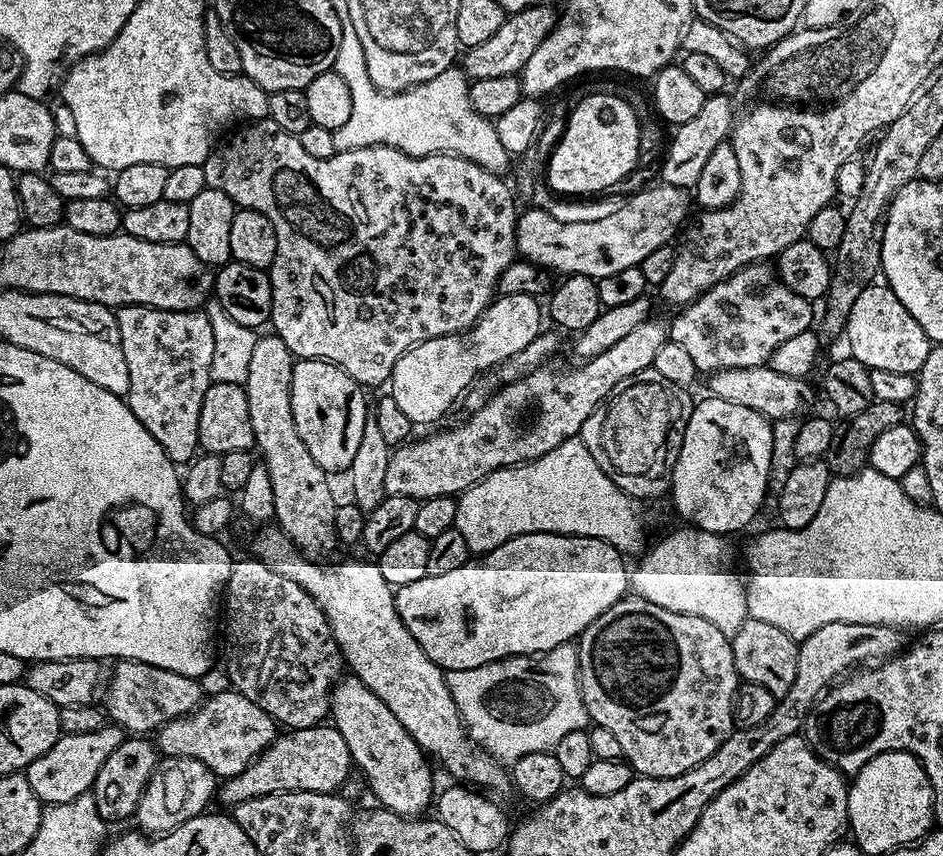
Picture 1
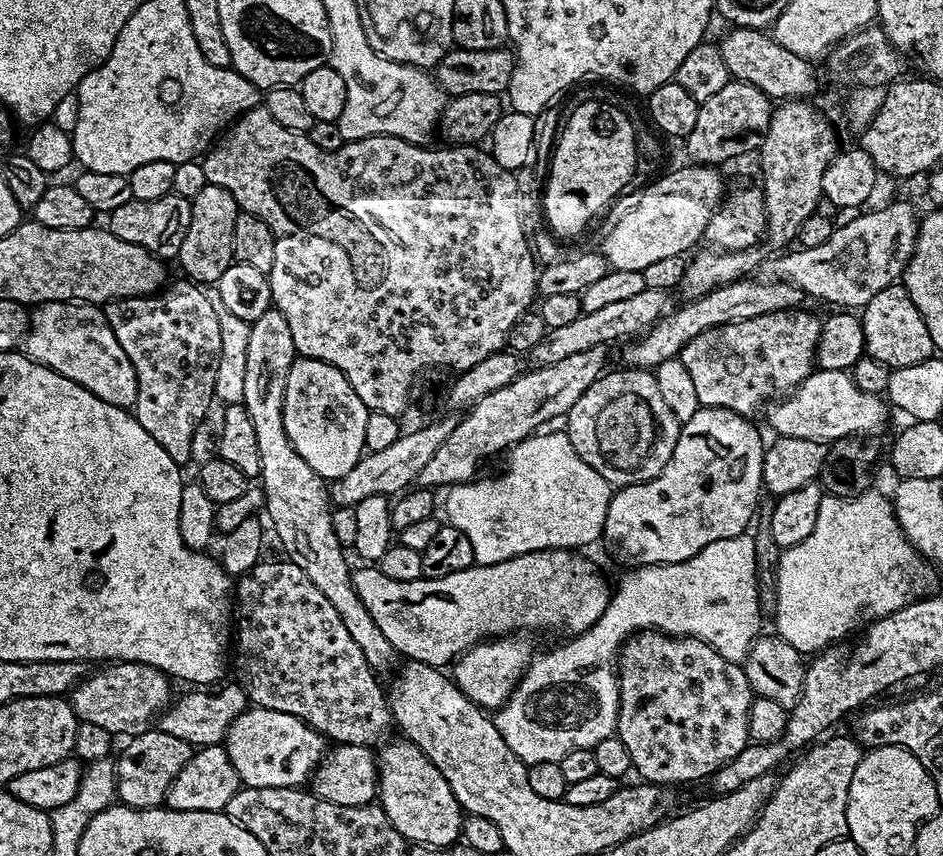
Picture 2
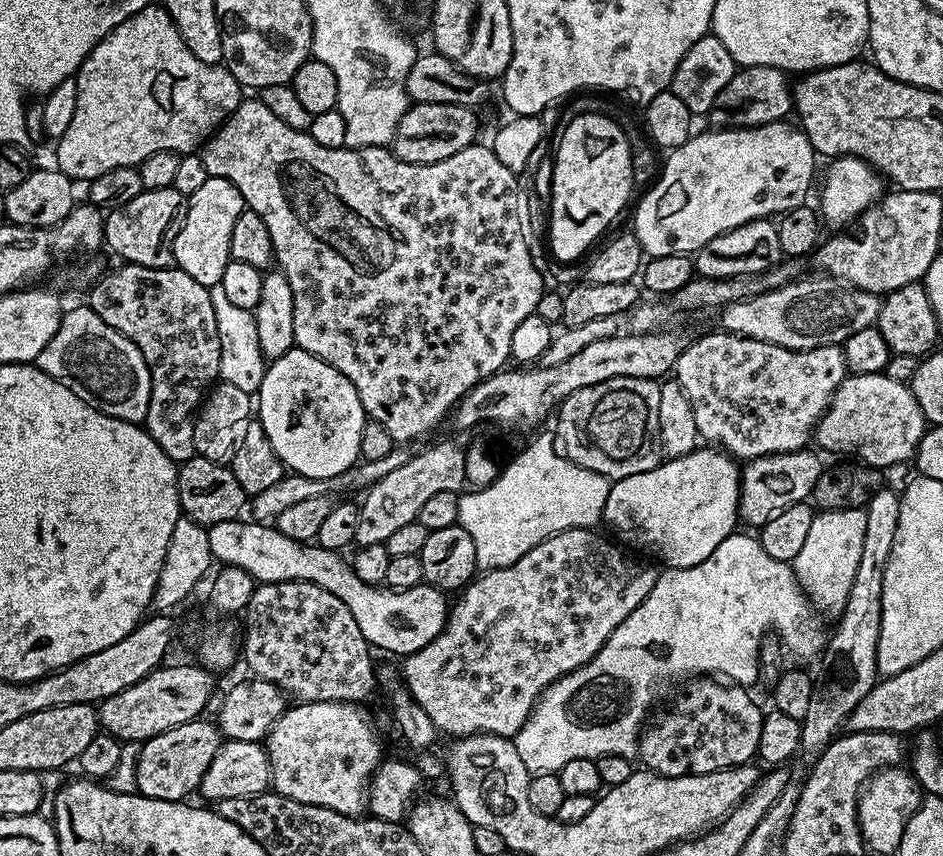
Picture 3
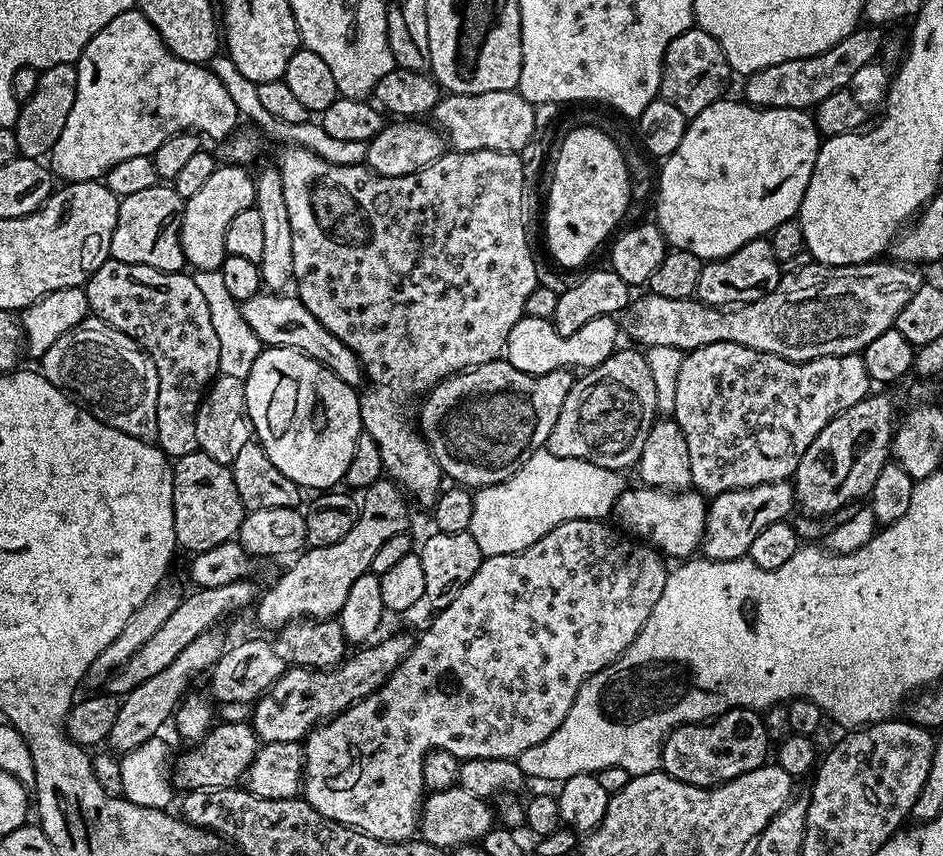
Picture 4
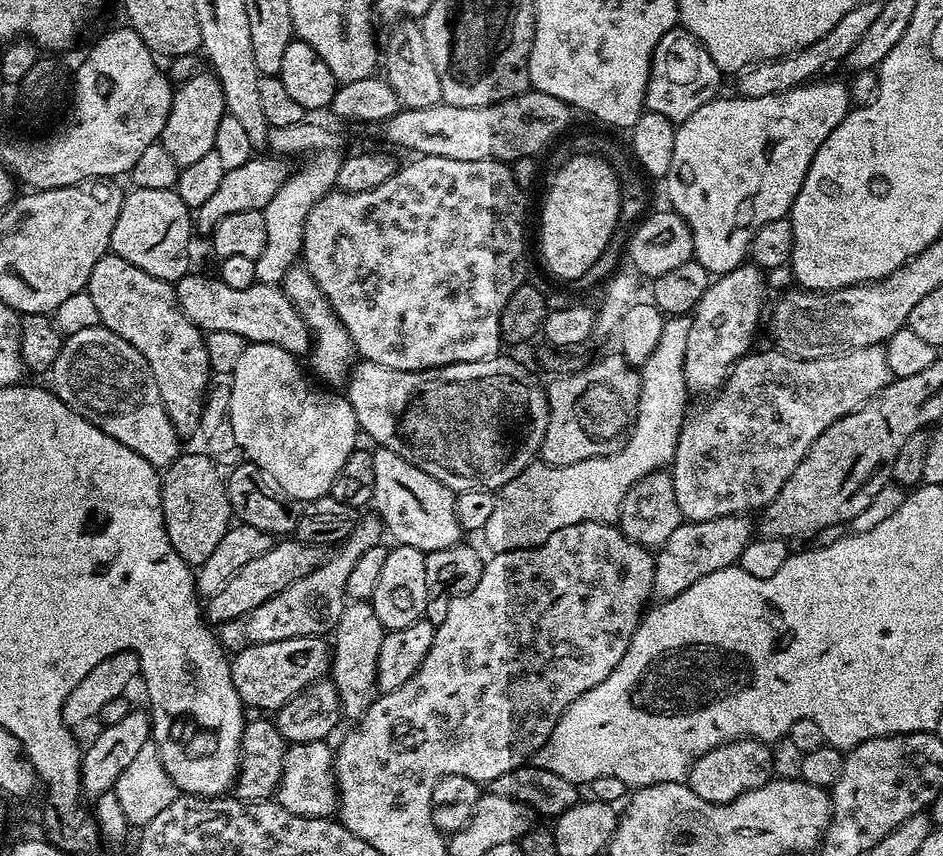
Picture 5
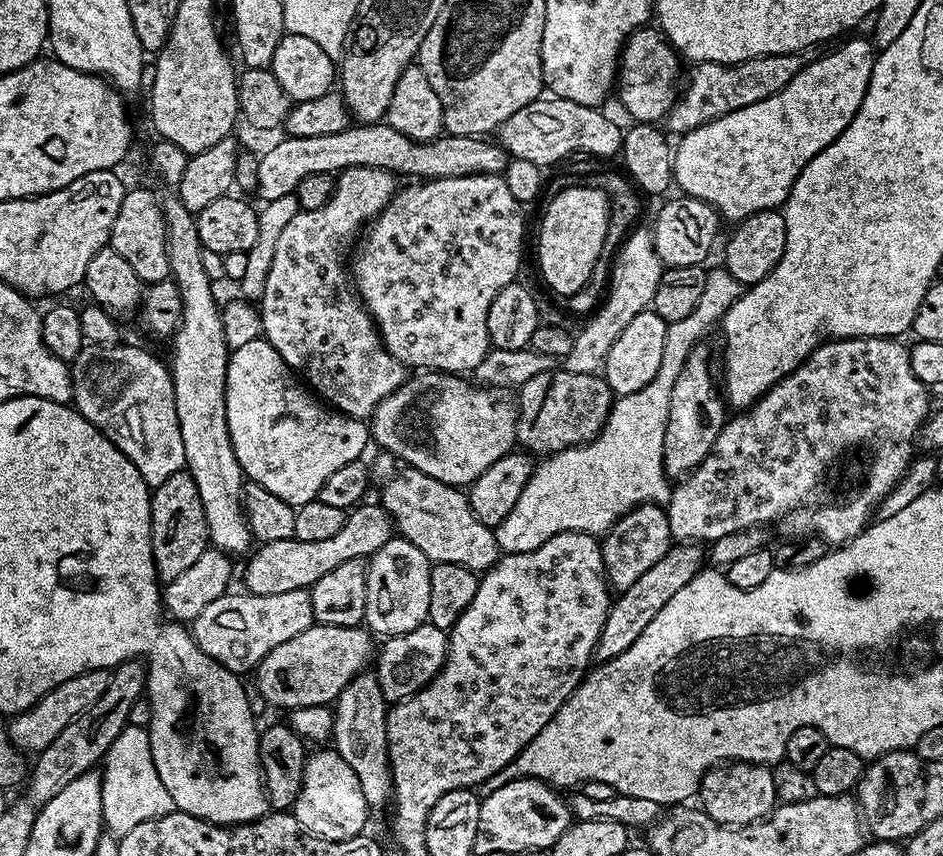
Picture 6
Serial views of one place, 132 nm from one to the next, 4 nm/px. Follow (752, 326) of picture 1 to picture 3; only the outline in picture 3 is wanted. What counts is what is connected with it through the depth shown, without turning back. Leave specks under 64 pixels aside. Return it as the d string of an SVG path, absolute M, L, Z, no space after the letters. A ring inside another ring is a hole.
M715 331L710 333L709 336L702 337L701 340L694 341L693 344L691 341L684 351L680 353L680 357L676 359L676 367L674 369L675 379L679 380L680 385L686 390L686 398L690 398L690 406L694 410L694 422L698 422L701 441L707 442L712 446L719 446L729 456L740 462L751 462L757 460L759 456L769 456L779 452L801 451L807 445L804 443L807 440L809 443L813 439L816 423L824 415L824 411L828 408L828 403L832 401L832 395L836 393L838 386L843 382L848 372L848 364L844 361L843 347L835 344L834 346L818 346L805 352L795 352L770 342L762 342L746 336L736 336L733 332Z

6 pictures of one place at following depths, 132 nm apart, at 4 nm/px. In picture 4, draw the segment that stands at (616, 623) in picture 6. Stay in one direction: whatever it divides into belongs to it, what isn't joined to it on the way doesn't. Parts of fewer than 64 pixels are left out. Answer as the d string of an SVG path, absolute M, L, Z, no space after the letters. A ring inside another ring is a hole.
M788 480L762 482L758 486L726 490L711 497L708 517L704 523L702 552L709 560L743 560L748 555L754 538L779 520L788 520L792 508L797 507L796 489Z

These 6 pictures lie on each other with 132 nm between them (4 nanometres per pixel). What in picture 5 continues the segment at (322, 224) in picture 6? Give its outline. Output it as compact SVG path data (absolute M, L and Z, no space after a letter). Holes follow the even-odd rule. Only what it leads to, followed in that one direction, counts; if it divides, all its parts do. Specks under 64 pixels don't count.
M293 266L289 269L282 281L282 287L292 305L298 310L298 314L302 314L302 318L312 334L310 357L312 356L312 368L316 371L315 379L317 381L325 380L325 382L320 382L327 385L329 389L343 389L347 385L349 374L352 373L353 364L358 360L356 347L346 326L342 326L342 322L338 318L338 314L334 314L326 294L322 294L318 282L314 282L314 278L308 273L307 268Z

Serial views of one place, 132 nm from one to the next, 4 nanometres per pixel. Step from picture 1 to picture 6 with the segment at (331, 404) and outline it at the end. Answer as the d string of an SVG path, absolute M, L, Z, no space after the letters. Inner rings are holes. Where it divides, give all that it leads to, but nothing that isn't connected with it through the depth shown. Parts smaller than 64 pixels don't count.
M257 338L252 342L247 342L246 346L241 346L230 352L228 358L228 377L226 378L226 386L224 387L224 401L226 402L226 418L228 419L228 433L232 439L234 446L234 454L238 458L240 468L243 470L245 477L251 483L262 486L266 490L270 490L270 494L278 494L278 498L282 498L282 502L293 506L299 506L310 502L319 497L322 490L322 482L326 482L326 478L330 478L330 474L334 474L334 470L346 466L346 462L354 462L361 459L365 455L364 447L370 444L370 428L363 420L353 420L352 417L344 415L343 412L333 410L331 407L325 406L297 377L291 368L288 367L286 361L278 354L278 350L274 350L274 346L270 346L270 342L263 338Z

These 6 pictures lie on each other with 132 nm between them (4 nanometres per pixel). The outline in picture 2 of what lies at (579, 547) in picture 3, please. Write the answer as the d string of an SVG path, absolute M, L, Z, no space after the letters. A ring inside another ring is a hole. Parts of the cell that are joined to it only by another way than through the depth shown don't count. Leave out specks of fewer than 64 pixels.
M524 634L497 636L467 648L450 668L450 675L462 694L485 710L502 707L516 689L516 683L520 681L525 668L534 659L532 644L526 637Z

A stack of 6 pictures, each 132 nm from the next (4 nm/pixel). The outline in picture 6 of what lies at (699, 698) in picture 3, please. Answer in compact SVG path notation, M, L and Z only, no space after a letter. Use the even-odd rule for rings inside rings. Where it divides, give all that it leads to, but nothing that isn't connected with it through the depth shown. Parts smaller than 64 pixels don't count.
M745 760L714 765L702 778L698 793L699 807L705 814L714 818L714 822L728 824L732 828L741 828L764 819L772 813L777 803L772 768L767 764L751 764Z

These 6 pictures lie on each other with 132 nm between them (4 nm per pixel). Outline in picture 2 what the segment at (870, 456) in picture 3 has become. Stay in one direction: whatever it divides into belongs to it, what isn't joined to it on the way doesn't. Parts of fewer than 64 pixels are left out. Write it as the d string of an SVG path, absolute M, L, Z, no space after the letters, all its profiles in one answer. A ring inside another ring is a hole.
M813 370L797 388L769 403L767 412L776 436L810 438L810 442L830 445L847 436L876 434L887 422L890 408L881 397L858 390L848 372Z

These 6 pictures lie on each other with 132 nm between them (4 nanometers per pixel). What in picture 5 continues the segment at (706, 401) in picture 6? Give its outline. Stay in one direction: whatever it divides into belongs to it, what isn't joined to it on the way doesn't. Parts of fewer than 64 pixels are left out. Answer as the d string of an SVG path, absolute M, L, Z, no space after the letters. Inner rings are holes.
M745 262L726 274L716 276L709 283L706 294L702 294L702 302L698 302L696 311L690 316L684 359L686 386L693 397L708 398L719 392L732 367L753 351L752 339L764 312L764 276L765 269Z

